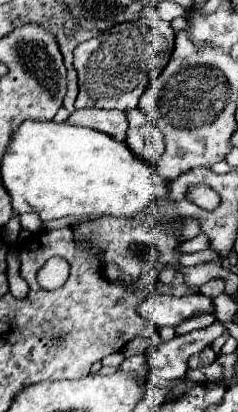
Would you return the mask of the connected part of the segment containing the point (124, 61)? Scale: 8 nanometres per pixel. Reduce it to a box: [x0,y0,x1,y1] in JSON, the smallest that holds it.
[74,18,174,112]

